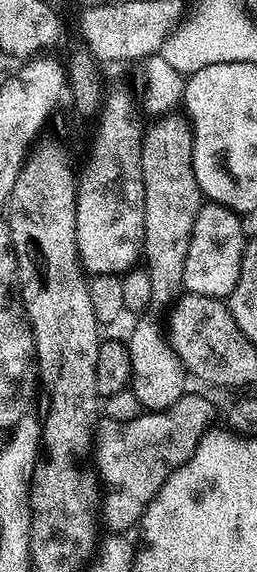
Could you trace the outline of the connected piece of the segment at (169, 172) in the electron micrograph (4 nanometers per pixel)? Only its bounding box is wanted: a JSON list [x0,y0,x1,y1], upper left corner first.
[141,115,203,305]

